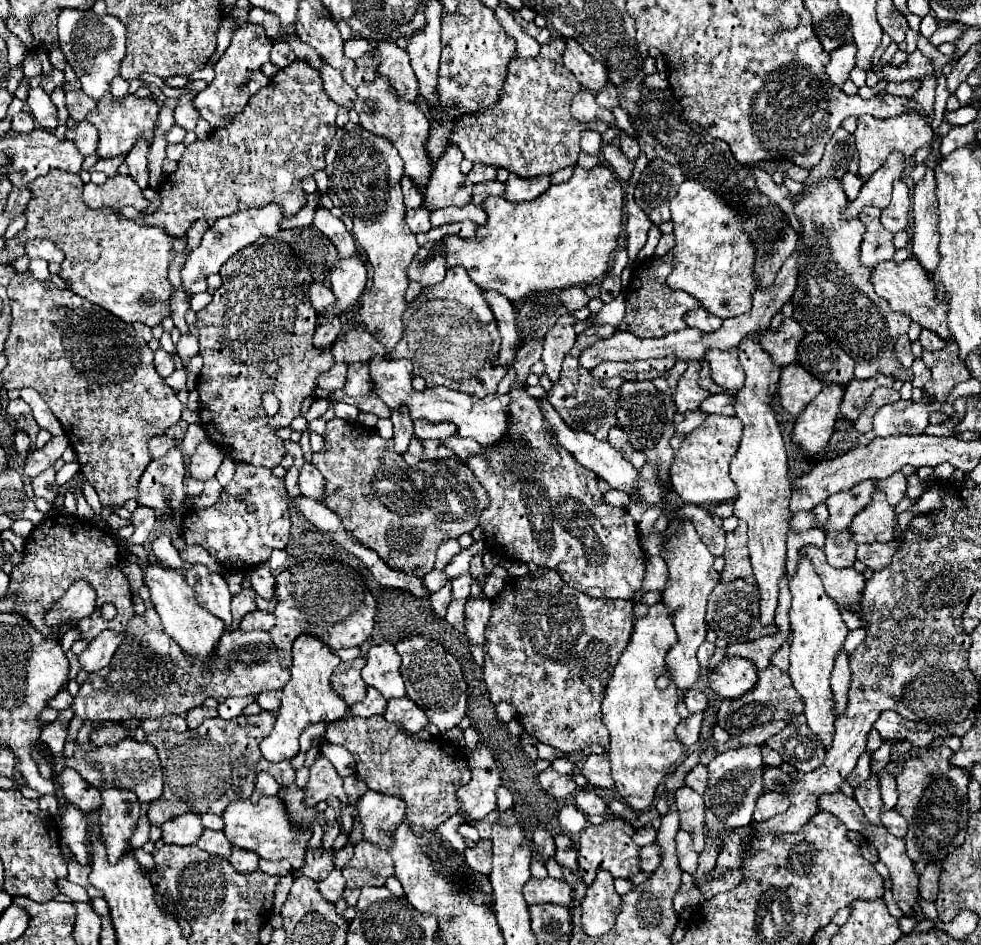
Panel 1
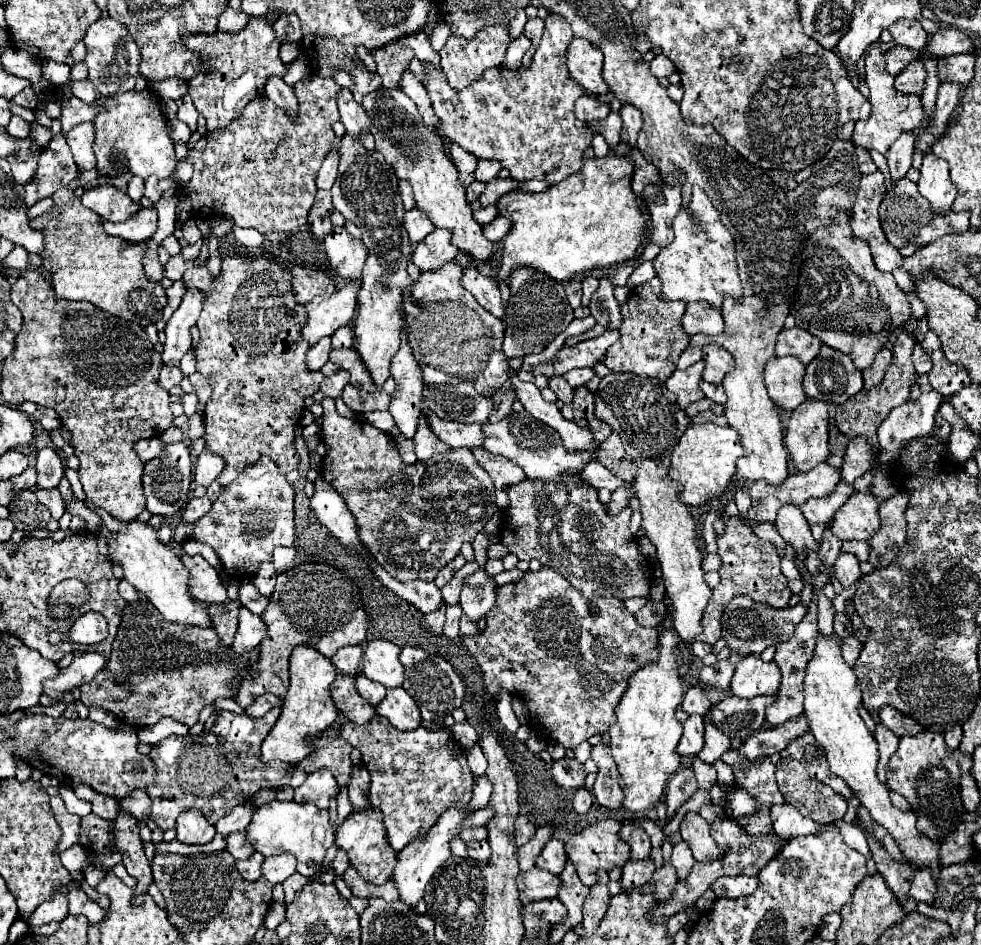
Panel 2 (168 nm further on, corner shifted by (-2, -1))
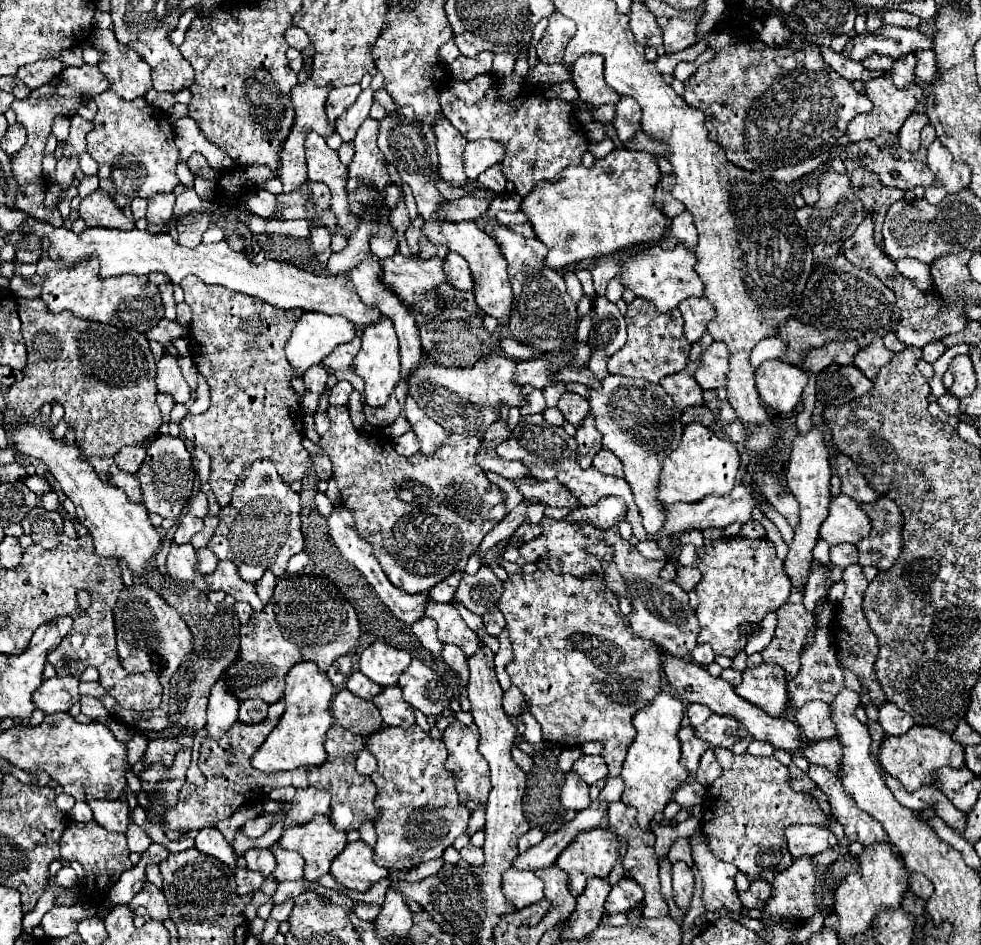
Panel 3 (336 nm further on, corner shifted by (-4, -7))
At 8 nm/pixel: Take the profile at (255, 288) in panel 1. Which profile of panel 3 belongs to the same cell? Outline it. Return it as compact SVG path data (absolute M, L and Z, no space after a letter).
M186 277L182 281L184 301L192 309L192 321L188 325L188 343L190 355L198 367L198 371L206 377L210 385L210 407L202 415L188 415L186 417L186 431L184 437L198 447L202 447L212 459L212 475L210 487L220 503L220 507L230 505L234 483L238 475L252 465L256 459L270 459L280 477L286 483L300 481L308 467L310 455L300 445L304 435L304 421L302 409L296 401L296 393L290 387L290 377L294 369L284 357L284 345L302 315L302 309L294 309L290 313L278 313L278 309L258 301L258 297L250 297L246 293L234 293L230 289L222 289L222 285L208 285L198 281L196 277Z

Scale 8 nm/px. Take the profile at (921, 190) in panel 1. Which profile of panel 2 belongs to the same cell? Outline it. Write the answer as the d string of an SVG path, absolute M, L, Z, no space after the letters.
M928 151L920 171L922 171L918 181L920 195L926 197L934 215L944 215L956 199L956 187L952 187L952 181L948 175L948 163L944 163L942 159L936 159L936 155Z

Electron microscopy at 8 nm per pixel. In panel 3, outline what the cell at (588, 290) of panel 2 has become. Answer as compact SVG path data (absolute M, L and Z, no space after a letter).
M576 269L574 273L576 273L576 277L580 279L584 293L586 293L588 297L592 297L592 295L594 295L594 287L592 287L592 275L590 275L590 271L588 271L588 269Z

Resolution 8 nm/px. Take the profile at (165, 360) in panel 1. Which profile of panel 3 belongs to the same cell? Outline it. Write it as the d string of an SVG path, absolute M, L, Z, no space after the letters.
M162 393L156 395L156 405L160 407L160 413L162 413L162 423L170 423L170 409L174 407L174 403L170 401L170 397L164 397Z

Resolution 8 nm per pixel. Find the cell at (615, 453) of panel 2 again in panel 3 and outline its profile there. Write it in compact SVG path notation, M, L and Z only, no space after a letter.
M600 449L594 459L592 459L592 465L602 471L604 475L614 475L614 477L624 477L624 471L622 471L622 463L618 461L618 457L614 457L614 453L606 451L606 449Z

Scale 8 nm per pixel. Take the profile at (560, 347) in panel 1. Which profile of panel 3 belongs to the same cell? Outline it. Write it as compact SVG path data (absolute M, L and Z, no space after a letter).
M564 393L558 403L558 409L562 411L568 423L572 423L574 427L580 427L588 415L588 401L576 393Z

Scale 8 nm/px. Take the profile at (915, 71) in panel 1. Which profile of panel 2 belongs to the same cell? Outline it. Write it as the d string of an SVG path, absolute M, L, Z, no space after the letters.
M896 45L894 49L888 51L888 59L886 59L886 71L896 77L904 67L908 67L912 61L916 61L920 57L918 51L908 49L908 47L900 47Z

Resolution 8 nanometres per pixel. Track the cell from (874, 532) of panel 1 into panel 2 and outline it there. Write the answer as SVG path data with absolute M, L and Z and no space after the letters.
M854 493L834 515L830 527L842 541L868 541L880 529L880 499L870 493Z

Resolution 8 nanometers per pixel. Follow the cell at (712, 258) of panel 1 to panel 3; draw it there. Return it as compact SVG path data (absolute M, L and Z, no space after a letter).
M648 245L638 249L634 255L624 255L618 259L618 265L624 289L630 289L636 297L652 301L660 313L668 313L670 309L678 307L686 297L702 295L702 281L698 275L694 275L694 253L684 249L684 245L678 245L670 251Z

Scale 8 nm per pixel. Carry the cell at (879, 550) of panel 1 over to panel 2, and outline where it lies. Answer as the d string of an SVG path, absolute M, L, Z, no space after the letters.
M846 541L842 545L842 551L856 555L858 561L868 561L870 557L870 545L866 541Z

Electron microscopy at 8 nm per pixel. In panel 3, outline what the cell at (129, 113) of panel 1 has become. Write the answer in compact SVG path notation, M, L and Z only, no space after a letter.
M112 89L100 93L98 97L94 97L94 101L98 105L98 113L92 121L94 129L86 137L88 139L86 151L98 163L96 177L100 179L100 189L106 191L120 209L130 205L132 199L136 199L136 197L150 199L156 193L172 193L172 189L180 183L176 177L176 163L178 163L180 153L174 143L174 129L172 129L168 117L162 111L156 111L144 99L126 101L126 99L118 97Z

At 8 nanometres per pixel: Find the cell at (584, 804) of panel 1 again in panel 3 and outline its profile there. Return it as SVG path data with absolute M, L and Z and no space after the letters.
M566 773L566 781L560 793L560 803L564 809L576 809L576 811L582 811L590 805L588 785L576 773Z

